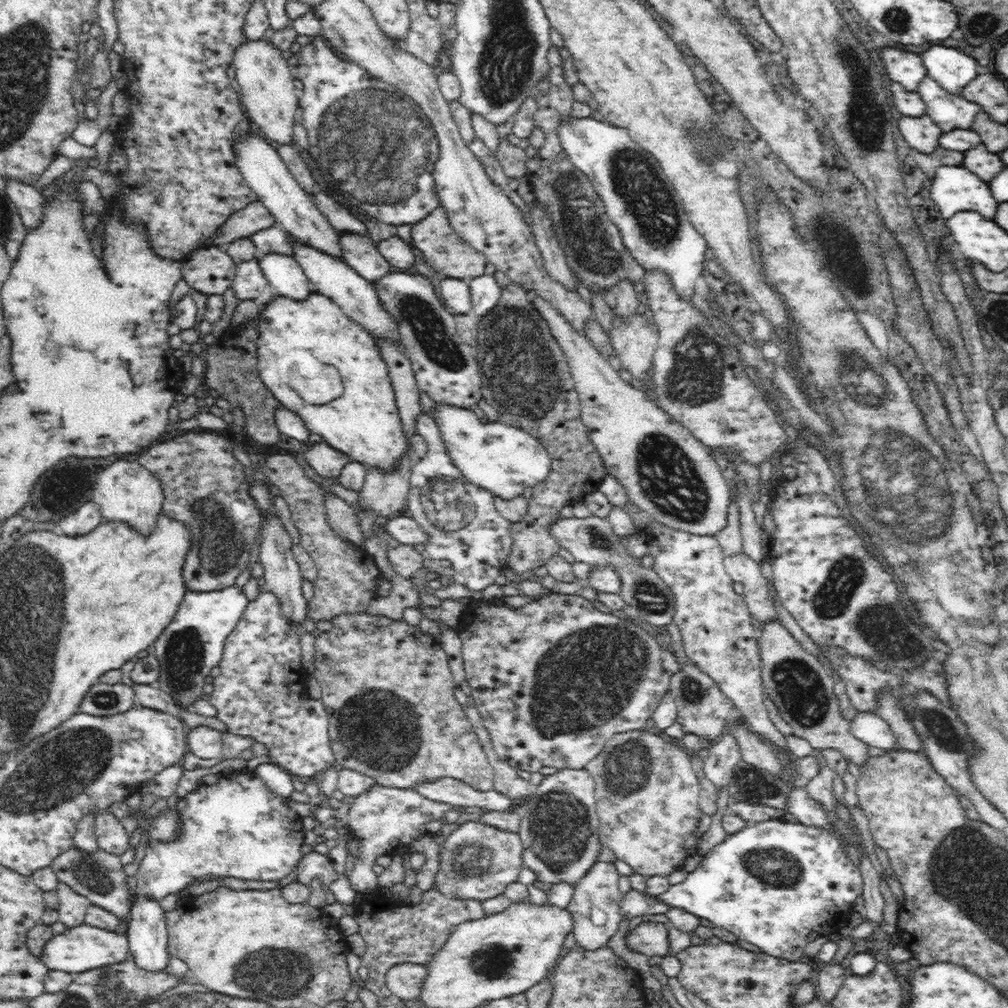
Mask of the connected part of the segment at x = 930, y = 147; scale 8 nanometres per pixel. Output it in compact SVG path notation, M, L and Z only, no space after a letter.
M926 113L922 116L902 116L898 122L899 131L916 153L930 154L939 147L938 138L942 129Z

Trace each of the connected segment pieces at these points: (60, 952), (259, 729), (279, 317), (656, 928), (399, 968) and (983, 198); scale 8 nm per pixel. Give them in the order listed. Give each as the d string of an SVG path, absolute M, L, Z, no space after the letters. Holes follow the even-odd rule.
M82 924L77 928L66 929L63 933L52 936L42 948L38 959L50 971L64 971L67 973L83 973L92 968L102 968L108 964L122 962L130 953L129 940L126 936L115 937L108 931Z
M262 590L256 600L249 601L236 628L226 638L219 664L222 674L211 679L213 683L209 683L209 687L212 688L212 694L207 701L216 708L217 718L228 726L229 732L250 736L256 742L266 744L270 756L276 760L276 765L288 770L289 774L314 778L316 774L322 774L336 762L331 749L329 717L325 706L321 700L304 698L304 691L308 689L307 683L311 678L310 670L301 662L300 639L304 633L302 625L294 624L287 619L279 597L273 592Z
M315 291L301 300L277 295L257 318L260 319L260 336L256 338L256 360L263 384L284 407L302 418L310 432L320 435L325 444L354 461L364 462L366 467L369 466L368 469L389 471L390 474L398 466L399 460L408 454L409 444L396 406L387 364L376 348L377 341L361 324L346 316L331 299ZM330 366L336 368L338 376L330 376L330 370L326 370Z
M644 922L639 929L629 930L625 944L629 950L648 957L665 957L668 955L668 928L656 922Z
M416 963L396 964L386 974L386 984L393 995L402 1000L416 1000L426 976L426 967Z
M940 166L931 178L929 198L938 207L942 218L948 219L957 212L974 211L982 216L994 216L996 212L996 200L990 196L990 188L986 182L982 182L976 174L968 172L960 166Z

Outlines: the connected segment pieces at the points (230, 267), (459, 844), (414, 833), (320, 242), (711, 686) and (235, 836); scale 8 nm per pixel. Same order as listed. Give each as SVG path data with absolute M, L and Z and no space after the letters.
M222 246L196 248L188 260L180 261L183 279L190 288L208 295L222 295L236 276L237 264Z
M466 821L453 830L442 844L438 844L440 868L434 875L434 886L445 897L459 898L460 900L485 901L501 895L505 888L517 881L523 862L523 841L516 832L500 830L478 821Z
M380 784L372 786L369 790L358 796L348 796L344 798L346 803L349 803L349 810L344 820L346 826L350 832L350 835L354 838L362 838L362 844L359 845L358 854L356 855L353 869L348 875L348 880L352 888L358 893L367 893L376 889L379 884L377 883L377 876L372 871L372 866L375 864L376 858L383 854L391 854L390 850L395 851L400 846L408 846L414 838L418 838L418 828L426 822L432 822L436 818L440 818L444 812L452 810L454 807L446 803L438 803L436 800L426 799L425 796L420 795L414 788L392 788L384 787Z
M248 132L246 138L240 138L234 144L234 156L238 162L239 172L246 180L250 189L257 195L257 201L264 204L274 216L277 225L288 232L294 240L303 246L317 248L337 259L343 258L339 233L327 222L300 184L289 172L277 149L272 148L263 136Z
M672 622L666 624L665 627L670 637L672 637L672 646L669 649L680 660L680 664L682 665L682 671L672 676L669 689L670 694L674 696L674 701L677 703L677 723L682 725L685 733L700 736L708 743L724 731L730 718L735 715L735 709L728 696L720 691L719 685L706 674L702 673L700 668L697 668L688 659L683 648L678 625Z
M240 768L227 774L220 773L218 775L220 775L220 778L218 778L218 782L216 782L216 784L197 785L192 792L189 792L186 796L180 798L180 812L184 812L184 832L180 832L180 840L176 840L176 844L146 844L144 848L144 857L142 858L139 868L135 874L137 878L137 885L132 891L131 903L134 902L136 898L152 898L160 901L164 898L164 896L168 896L168 894L182 895L189 885L192 885L196 881L208 878L232 877L233 879L247 881L279 881L282 880L282 878L286 878L290 872L297 868L297 865L303 856L301 848L302 844L304 844L304 835L302 833L304 827L297 814L295 814L295 812L285 802L286 798L283 798L271 791L266 786L262 778L247 768Z

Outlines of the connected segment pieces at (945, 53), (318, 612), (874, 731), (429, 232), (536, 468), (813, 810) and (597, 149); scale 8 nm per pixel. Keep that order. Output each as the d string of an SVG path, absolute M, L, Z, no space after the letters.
M932 46L920 54L927 76L946 92L956 95L978 74L974 58L946 46Z
M263 457L260 471L280 490L279 495L287 502L292 522L300 535L299 544L305 548L318 568L318 578L314 582L307 617L314 624L318 624L322 620L332 622L341 613L365 611L370 600L376 597L377 586L382 578L380 569L375 563L376 559L365 550L364 546L350 544L331 529L327 521L322 487L308 477L300 464L290 468L300 470L274 472L270 470L268 462Z
M855 710L849 716L850 733L866 745L894 750L896 737L890 730L890 725L877 714Z
M443 207L436 208L428 216L425 216L421 222L412 226L412 240L416 248L422 250L425 261L438 272L446 274L447 277L459 278L469 281L473 278L486 274L487 259L476 249L471 248L464 240L457 236L449 224L448 215Z
M436 403L434 419L440 431L441 439L444 440L449 458L452 459L461 474L474 486L481 487L482 490L489 491L490 494L495 494L502 498L516 498L518 494L522 494L522 490L526 486L538 485L540 480L546 479L550 474L551 456L548 455L546 448L538 442L536 436L513 425L500 422L482 424L470 409Z
M792 788L786 796L784 810L798 818L799 822L809 827L824 827L825 830L834 830L830 820L826 817L823 805L814 800L806 788Z
M591 116L587 118L570 117L568 120L562 121L558 139L572 167L591 181L595 194L604 204L608 219L619 229L622 243L628 252L640 265L643 265L644 271L658 269L660 272L667 273L668 279L674 285L675 292L679 293L679 297L683 300L692 300L694 284L702 276L704 254L708 248L707 241L688 220L681 198L677 196L673 185L667 180L658 160L652 156L651 152L644 150L644 147L632 140L627 128L595 121Z

